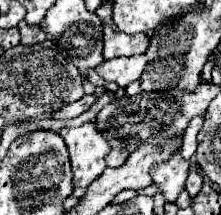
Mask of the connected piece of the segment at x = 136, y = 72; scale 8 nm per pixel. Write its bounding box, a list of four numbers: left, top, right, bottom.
[96,55,148,87]

